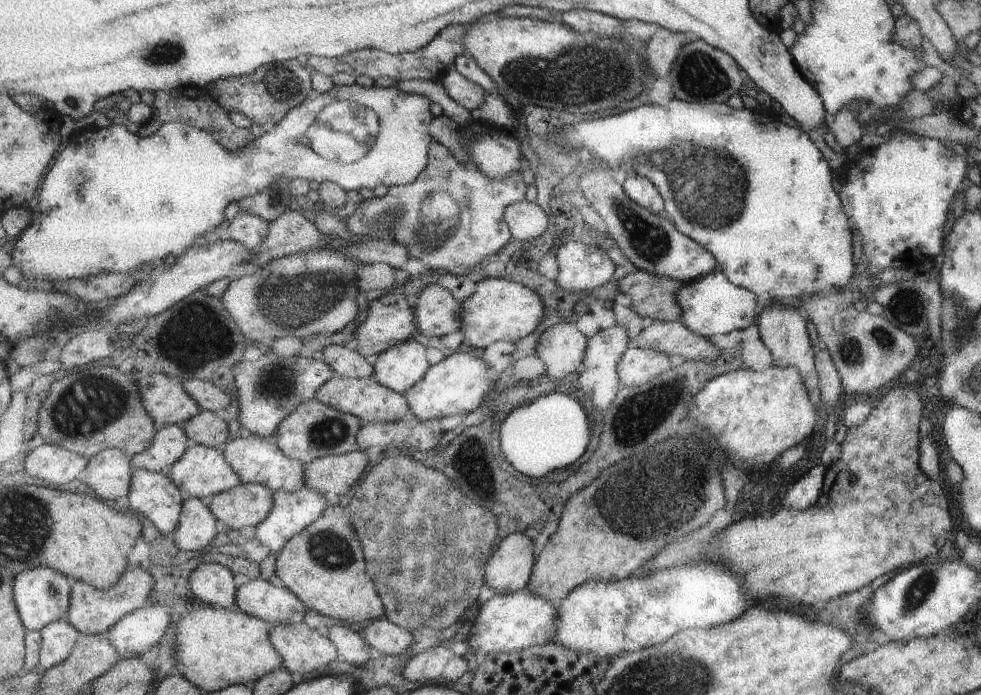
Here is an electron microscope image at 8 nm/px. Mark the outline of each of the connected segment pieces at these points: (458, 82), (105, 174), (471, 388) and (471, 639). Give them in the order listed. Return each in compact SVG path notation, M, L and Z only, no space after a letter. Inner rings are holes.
M455 66L445 70L441 81L451 98L471 112L481 109L486 103L485 89L465 78Z
M354 83L336 86L325 94L314 94L305 103L289 111L286 118L273 130L265 132L251 145L237 152L228 152L204 128L177 121L165 123L155 136L145 140L137 134L131 134L125 126L114 124L105 128L91 127L93 130L90 128L89 132L81 130L61 152L53 166L53 172L49 172L47 178L44 178L45 184L39 196L41 202L39 206L36 202L32 208L34 220L16 239L12 252L14 265L20 269L23 283L37 278L57 283L86 279L102 272L130 274L133 270L150 270L151 262L163 261L167 257L182 257L207 232L226 225L225 208L231 202L239 204L247 197L254 197L283 177L316 181L319 184L334 182L349 192L415 182L427 168L430 144L434 142L431 136L433 118L431 100L426 96L406 93L400 86L385 88L374 84L364 88ZM337 100L358 102L374 110L380 118L381 134L371 152L361 160L330 161L321 157L304 138L323 108ZM75 174L81 174L85 180L81 190L75 190Z
M467 352L451 354L440 363L431 366L425 378L407 389L403 395L412 408L412 412L422 421L441 419L443 416L465 415L473 413L489 398L493 392L496 377L492 377L489 366L482 358L474 358Z
M527 590L495 594L481 605L465 642L466 648L473 654L481 652L487 656L491 653L522 651L554 642L558 627L557 609L556 604L532 595Z

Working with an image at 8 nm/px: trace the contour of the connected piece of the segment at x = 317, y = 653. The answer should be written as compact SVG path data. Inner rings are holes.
M304 621L273 626L270 630L270 639L274 644L275 650L282 656L283 668L294 676L302 674L305 676L305 674L323 670L340 658L338 648L331 642L325 631L311 628Z

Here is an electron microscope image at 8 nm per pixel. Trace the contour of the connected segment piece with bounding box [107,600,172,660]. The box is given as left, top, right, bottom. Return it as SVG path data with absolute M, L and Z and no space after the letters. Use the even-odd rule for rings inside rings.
M153 600L149 606L122 618L107 632L123 659L135 659L163 642L169 626L167 607Z

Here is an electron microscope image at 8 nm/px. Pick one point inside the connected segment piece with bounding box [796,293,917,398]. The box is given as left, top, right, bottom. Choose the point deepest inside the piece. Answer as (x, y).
(867, 351)

